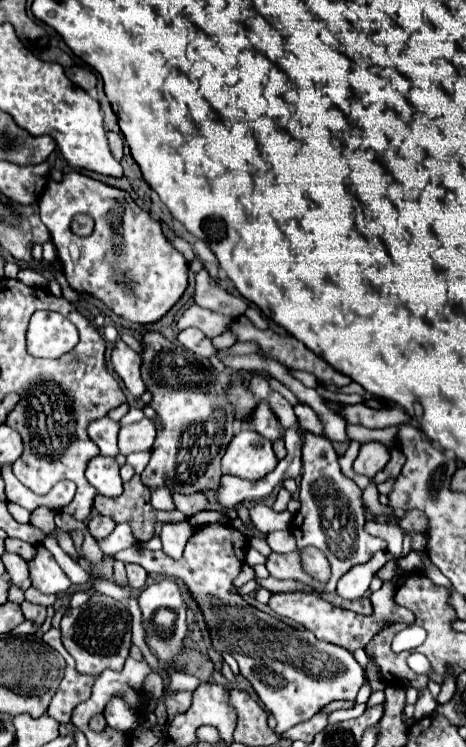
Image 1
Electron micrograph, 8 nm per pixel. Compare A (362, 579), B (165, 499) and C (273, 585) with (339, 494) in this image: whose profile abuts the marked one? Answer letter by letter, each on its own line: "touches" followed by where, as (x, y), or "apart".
A: touches (356, 565)
B: apart
C: touches (293, 579)

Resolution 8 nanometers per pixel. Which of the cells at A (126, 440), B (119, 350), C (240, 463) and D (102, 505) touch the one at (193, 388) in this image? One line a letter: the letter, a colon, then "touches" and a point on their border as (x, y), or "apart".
A: touches (156, 434)
B: touches (141, 374)
C: touches (223, 455)
D: touches (144, 483)

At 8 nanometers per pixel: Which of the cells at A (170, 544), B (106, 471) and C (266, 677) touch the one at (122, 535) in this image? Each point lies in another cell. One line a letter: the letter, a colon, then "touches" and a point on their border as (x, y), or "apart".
A: apart
B: apart
C: touches (124, 549)

